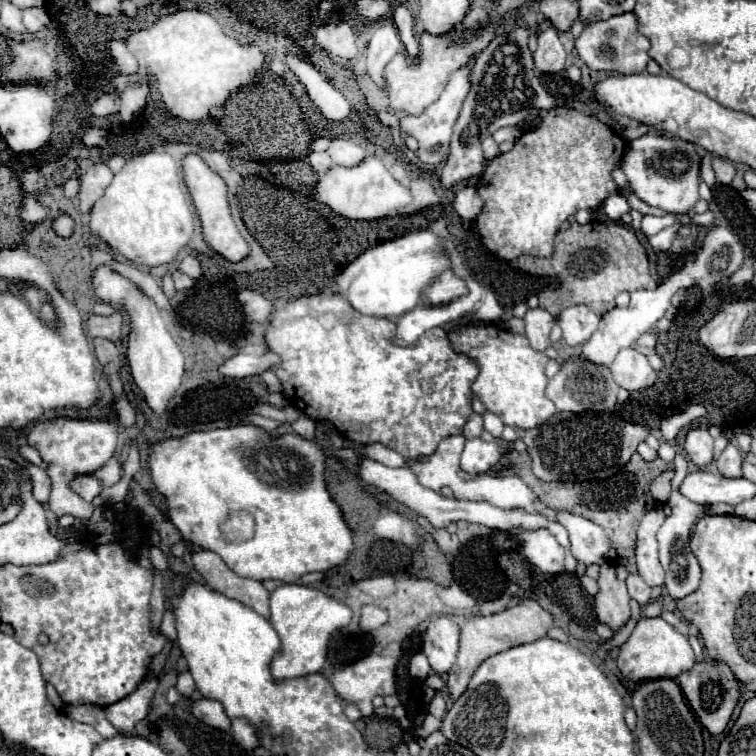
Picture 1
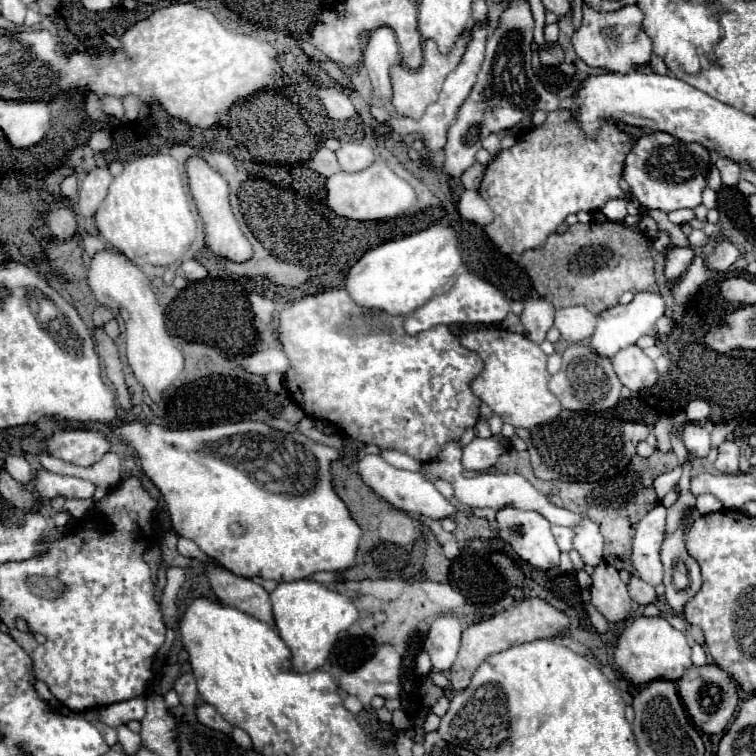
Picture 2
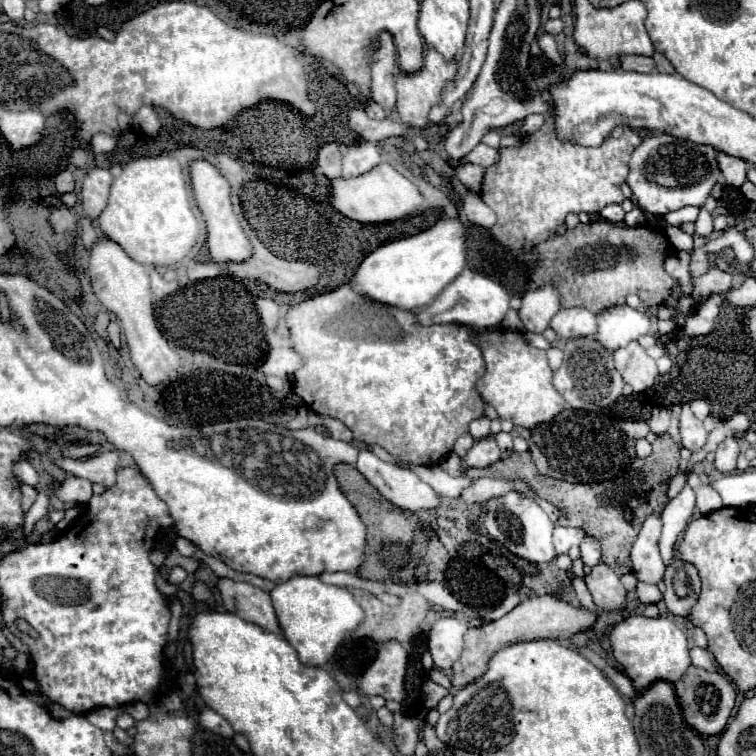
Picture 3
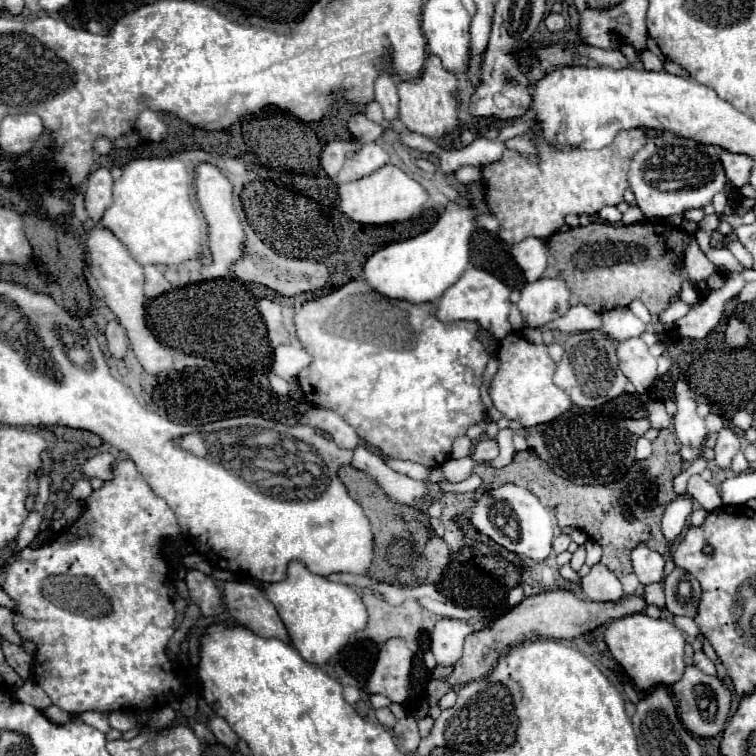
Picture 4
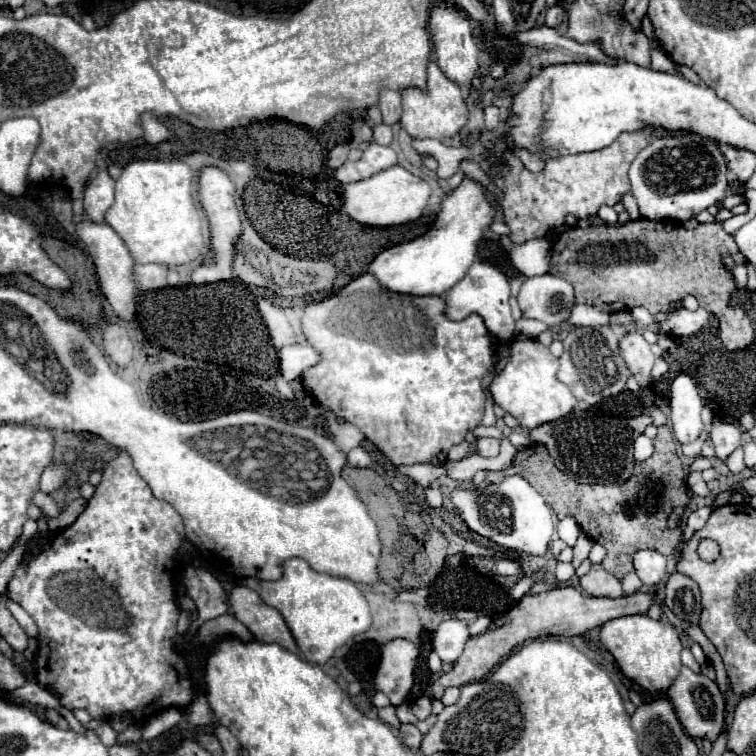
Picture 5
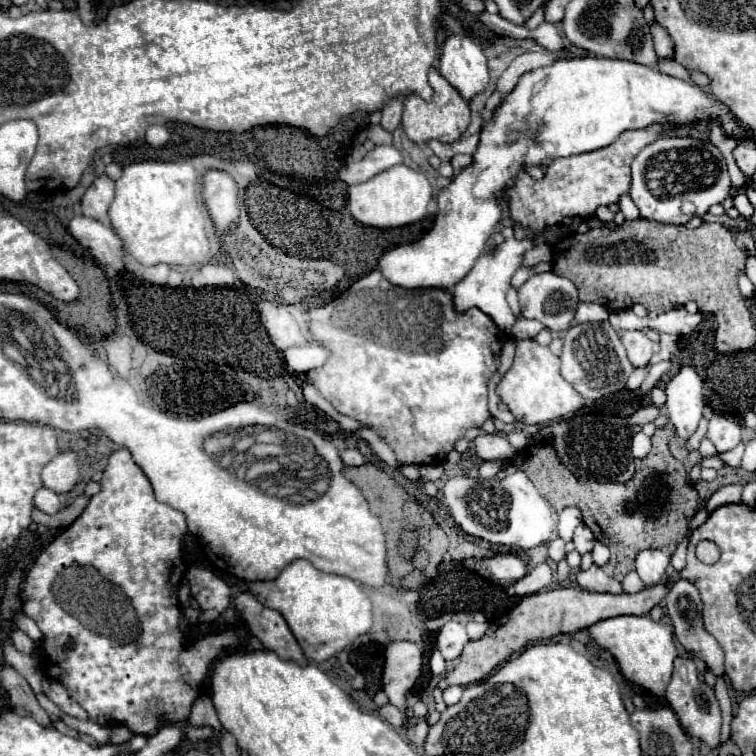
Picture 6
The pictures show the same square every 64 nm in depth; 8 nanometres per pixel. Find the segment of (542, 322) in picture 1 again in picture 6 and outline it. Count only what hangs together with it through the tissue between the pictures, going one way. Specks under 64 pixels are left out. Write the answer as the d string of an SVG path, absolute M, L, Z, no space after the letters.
M544 272L536 274L534 278L528 278L520 288L518 288L518 300L520 300L520 310L524 318L534 318L540 320L546 328L560 332L572 326L576 306L578 306L578 290L572 280L558 276L554 272Z

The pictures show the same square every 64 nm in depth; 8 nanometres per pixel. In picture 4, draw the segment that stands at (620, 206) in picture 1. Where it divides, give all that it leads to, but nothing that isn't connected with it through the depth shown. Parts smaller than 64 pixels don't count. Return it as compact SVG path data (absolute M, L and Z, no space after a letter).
M604 206L598 214L600 214L602 220L606 220L606 222L610 222L610 224L618 224L620 218L622 218L622 214L618 212L616 206Z

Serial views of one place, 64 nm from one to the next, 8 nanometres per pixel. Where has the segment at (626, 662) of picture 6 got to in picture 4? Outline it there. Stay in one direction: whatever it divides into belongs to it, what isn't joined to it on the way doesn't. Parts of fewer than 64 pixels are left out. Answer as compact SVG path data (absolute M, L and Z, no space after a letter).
M640 612L612 620L604 632L604 642L608 644L612 656L624 668L628 678L640 690L654 690L658 686L670 688L684 674L684 634L664 618L654 620Z

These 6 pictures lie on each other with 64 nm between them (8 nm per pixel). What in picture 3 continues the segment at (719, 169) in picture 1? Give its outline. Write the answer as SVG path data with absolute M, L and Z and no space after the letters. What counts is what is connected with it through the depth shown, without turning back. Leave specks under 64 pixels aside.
M718 152L718 164L720 164L720 170L726 178L726 184L734 186L734 188L740 188L744 182L746 182L746 170L748 170L748 162L742 160L742 158L736 158L736 156L728 156L724 152Z

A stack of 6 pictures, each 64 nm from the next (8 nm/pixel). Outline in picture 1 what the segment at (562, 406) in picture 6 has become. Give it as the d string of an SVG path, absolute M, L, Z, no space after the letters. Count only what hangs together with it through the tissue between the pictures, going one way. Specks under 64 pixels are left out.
M476 324L450 332L450 340L456 352L464 352L478 362L480 374L472 384L472 392L490 412L500 416L506 426L528 430L544 424L558 412L554 402L544 394L548 384L544 374L548 356L534 350L526 336L512 334L496 324Z

